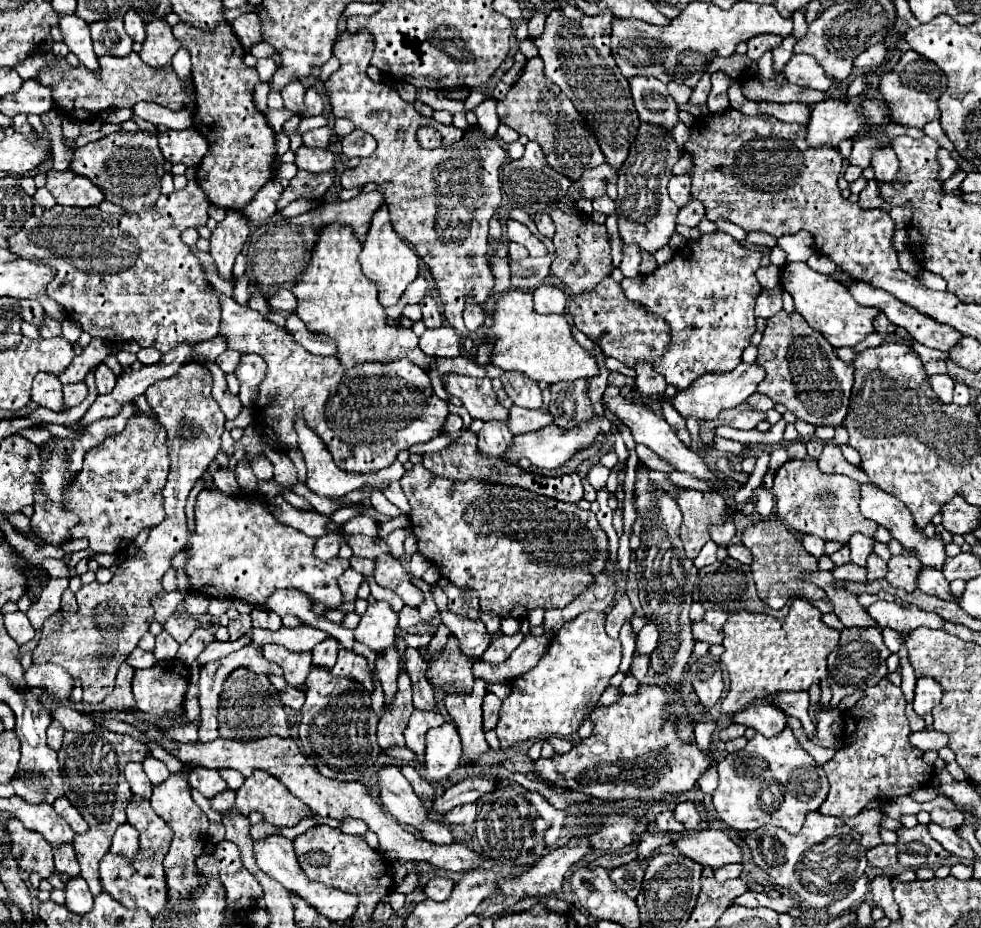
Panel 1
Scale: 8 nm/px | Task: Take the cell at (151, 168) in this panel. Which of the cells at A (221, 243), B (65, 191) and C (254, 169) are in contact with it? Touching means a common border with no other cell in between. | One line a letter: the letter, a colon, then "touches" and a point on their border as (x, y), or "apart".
A: apart
B: touches (89, 180)
C: apart

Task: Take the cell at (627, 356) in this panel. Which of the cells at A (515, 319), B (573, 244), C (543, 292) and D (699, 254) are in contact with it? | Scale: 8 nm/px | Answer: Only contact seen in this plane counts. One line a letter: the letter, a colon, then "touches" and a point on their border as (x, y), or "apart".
A: touches (568, 318)
B: touches (593, 289)
C: touches (567, 304)
D: touches (654, 315)

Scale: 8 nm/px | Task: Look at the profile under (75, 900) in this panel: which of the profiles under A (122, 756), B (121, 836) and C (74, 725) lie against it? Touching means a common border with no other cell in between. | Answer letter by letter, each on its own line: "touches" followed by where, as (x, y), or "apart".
A: touches (87, 884)
B: apart
C: apart

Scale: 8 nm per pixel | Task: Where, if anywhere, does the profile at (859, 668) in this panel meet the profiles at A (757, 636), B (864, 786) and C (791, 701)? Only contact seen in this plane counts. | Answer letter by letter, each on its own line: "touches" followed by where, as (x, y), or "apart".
A: touches (827, 667)
B: touches (874, 685)
C: apart

